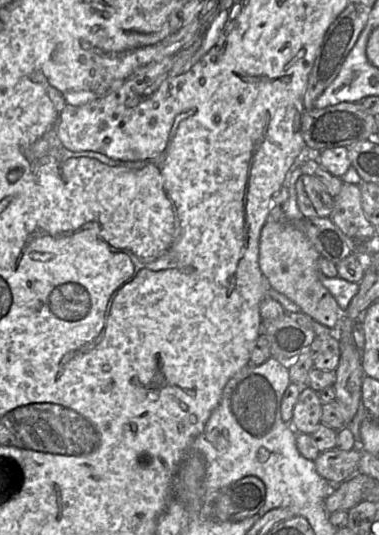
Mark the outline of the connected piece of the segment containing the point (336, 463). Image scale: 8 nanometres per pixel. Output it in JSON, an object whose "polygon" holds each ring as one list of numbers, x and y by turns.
{"polygon":[[360,447,350,451,332,449,314,460,317,473,334,485,339,485,358,472,361,457]]}

